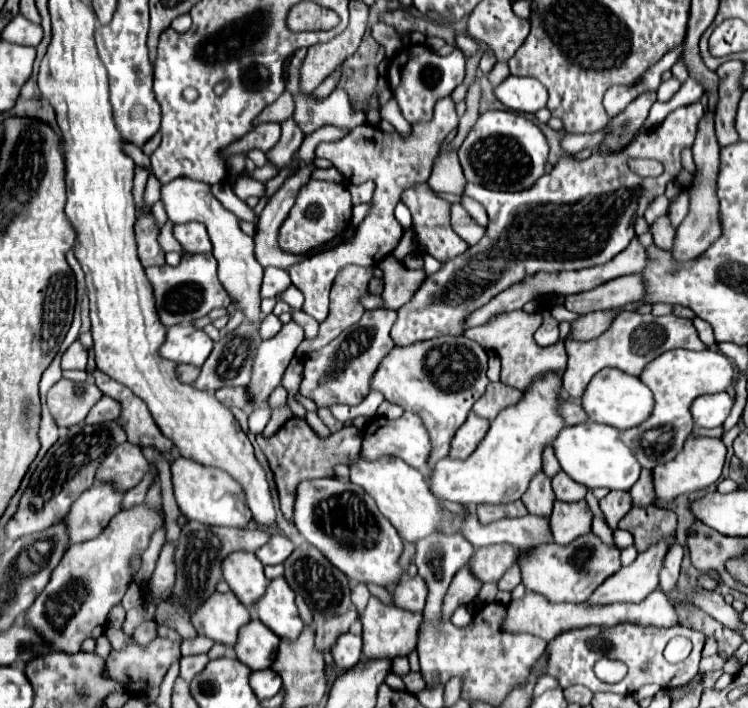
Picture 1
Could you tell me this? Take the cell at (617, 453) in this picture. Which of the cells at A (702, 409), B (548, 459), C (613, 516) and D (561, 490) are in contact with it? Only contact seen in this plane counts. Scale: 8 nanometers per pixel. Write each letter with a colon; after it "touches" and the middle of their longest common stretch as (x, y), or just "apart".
A: apart
B: touches (555, 456)
C: touches (619, 490)
D: touches (574, 479)

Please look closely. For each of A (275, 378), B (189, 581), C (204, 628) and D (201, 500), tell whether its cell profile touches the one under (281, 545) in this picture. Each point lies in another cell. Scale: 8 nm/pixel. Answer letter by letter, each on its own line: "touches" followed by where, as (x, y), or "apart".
A: apart
B: touches (265, 543)
C: apart
D: apart

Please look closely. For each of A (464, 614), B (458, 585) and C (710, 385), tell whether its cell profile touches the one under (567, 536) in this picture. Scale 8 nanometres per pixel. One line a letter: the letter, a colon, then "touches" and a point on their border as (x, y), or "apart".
A: apart
B: apart
C: apart

